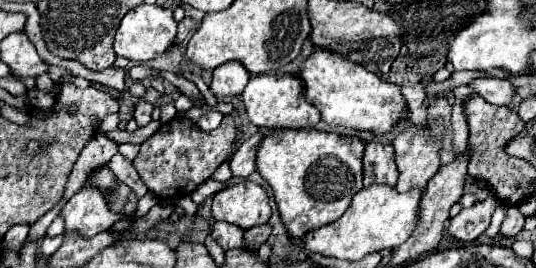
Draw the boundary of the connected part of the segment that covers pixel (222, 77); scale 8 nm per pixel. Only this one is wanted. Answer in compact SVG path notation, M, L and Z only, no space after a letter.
M227 62L213 72L211 92L217 96L235 96L243 92L243 86L249 82L251 74L241 66L241 62Z

